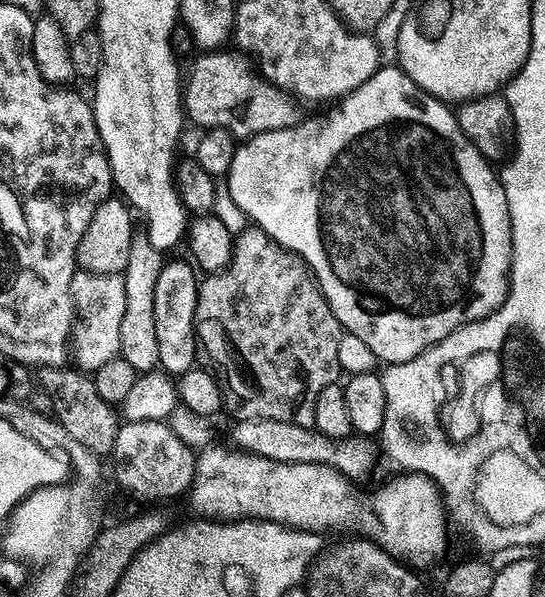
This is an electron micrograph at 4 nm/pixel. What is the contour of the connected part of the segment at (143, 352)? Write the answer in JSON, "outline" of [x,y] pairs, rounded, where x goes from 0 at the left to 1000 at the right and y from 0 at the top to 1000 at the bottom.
{"outline":[[[266,392],[248,394],[242,419],[235,419],[235,446],[228,457],[228,533],[220,538],[220,593],[257,626],[281,623],[292,615],[294,580],[286,573],[286,526],[279,521],[279,499],[286,466],[301,441],[292,417]]]}

